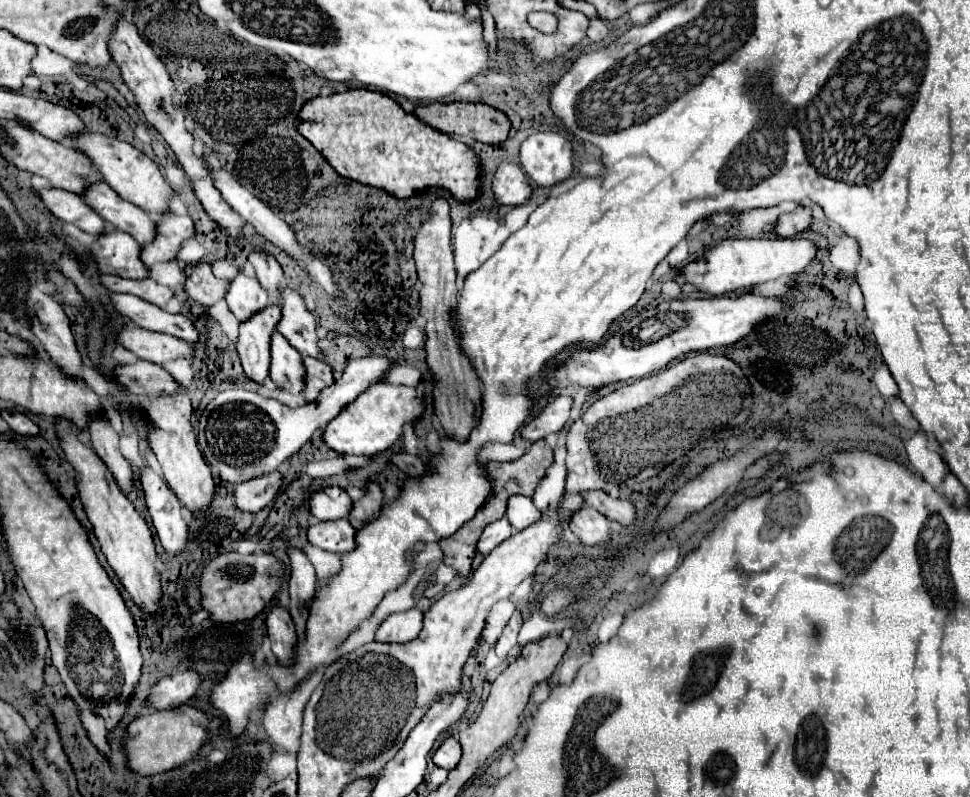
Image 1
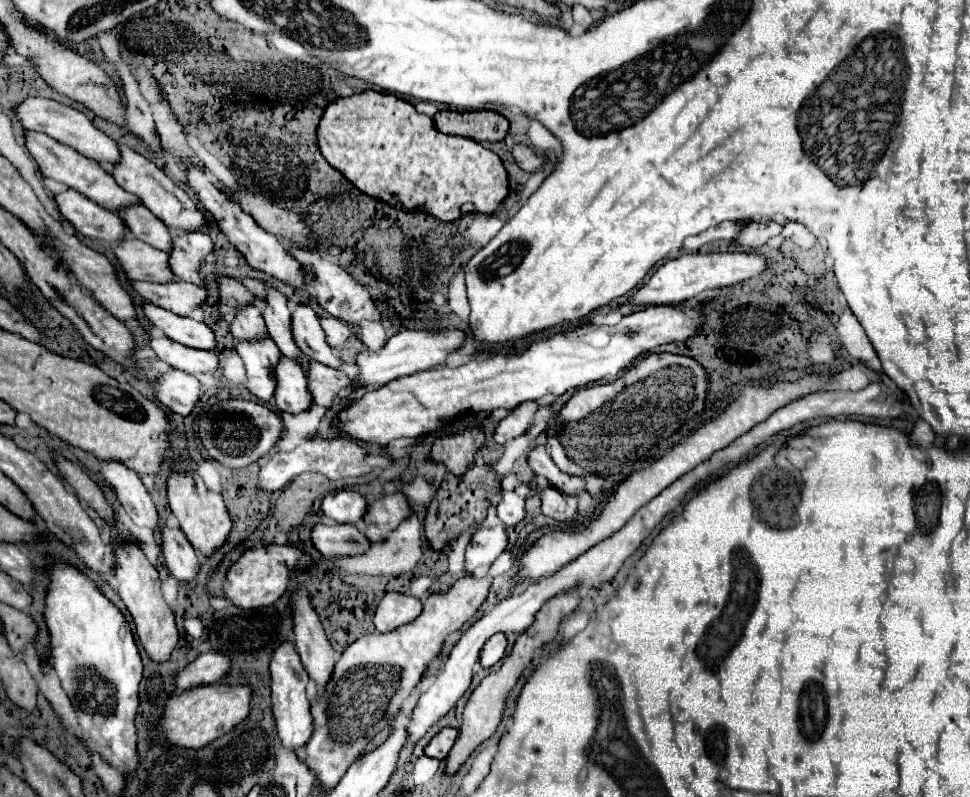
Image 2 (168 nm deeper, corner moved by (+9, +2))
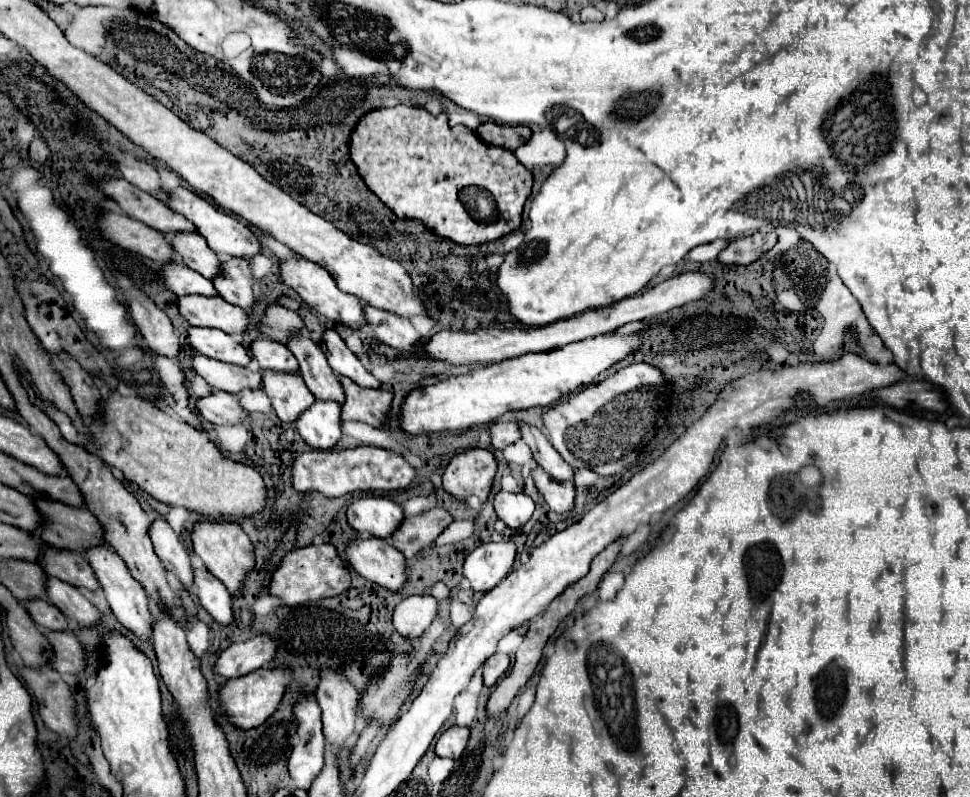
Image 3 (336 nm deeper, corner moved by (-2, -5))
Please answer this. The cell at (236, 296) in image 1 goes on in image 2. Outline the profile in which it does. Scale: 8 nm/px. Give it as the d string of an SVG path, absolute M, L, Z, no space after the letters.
M251 304L235 314L235 320L231 322L231 334L239 340L253 340L267 332L265 320L261 316L261 310Z

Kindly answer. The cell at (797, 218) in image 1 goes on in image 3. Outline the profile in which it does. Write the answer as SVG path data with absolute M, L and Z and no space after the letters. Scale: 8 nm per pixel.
M752 233L748 237L740 237L728 243L726 249L720 251L718 261L724 265L750 265L762 253L776 245L776 233Z

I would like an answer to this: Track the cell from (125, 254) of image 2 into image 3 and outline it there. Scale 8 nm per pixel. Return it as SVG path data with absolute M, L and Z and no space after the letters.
M168 263L162 267L166 285L170 291L174 291L176 295L206 295L206 297L214 297L218 295L218 291L214 289L212 281L198 275L196 271L192 271L190 267L182 265L182 263Z

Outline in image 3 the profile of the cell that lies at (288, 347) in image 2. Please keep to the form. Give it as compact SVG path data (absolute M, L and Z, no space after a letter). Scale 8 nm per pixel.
M304 333L304 335L290 339L288 349L298 359L302 379L312 391L312 395L316 399L336 401L342 405L344 391L342 391L340 379L334 375L332 367L326 363L326 355L320 351L320 347Z

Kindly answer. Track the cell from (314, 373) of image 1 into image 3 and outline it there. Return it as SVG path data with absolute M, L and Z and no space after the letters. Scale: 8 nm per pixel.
M340 377L340 383L346 393L346 403L342 405L342 419L362 421L376 429L382 429L388 421L394 393L386 389L362 389L346 377Z

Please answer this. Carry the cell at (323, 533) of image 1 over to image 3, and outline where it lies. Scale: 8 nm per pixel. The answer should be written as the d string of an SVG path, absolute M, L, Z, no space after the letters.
M360 537L348 545L346 553L354 571L388 591L398 591L408 581L406 557L386 539Z

